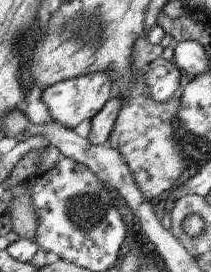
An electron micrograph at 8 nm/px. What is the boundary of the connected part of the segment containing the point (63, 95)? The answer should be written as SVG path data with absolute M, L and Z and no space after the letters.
M92 71L72 80L63 80L45 88L40 95L43 103L48 107L51 119L72 130L84 131L89 121L95 117L114 93L114 82L109 73Z

